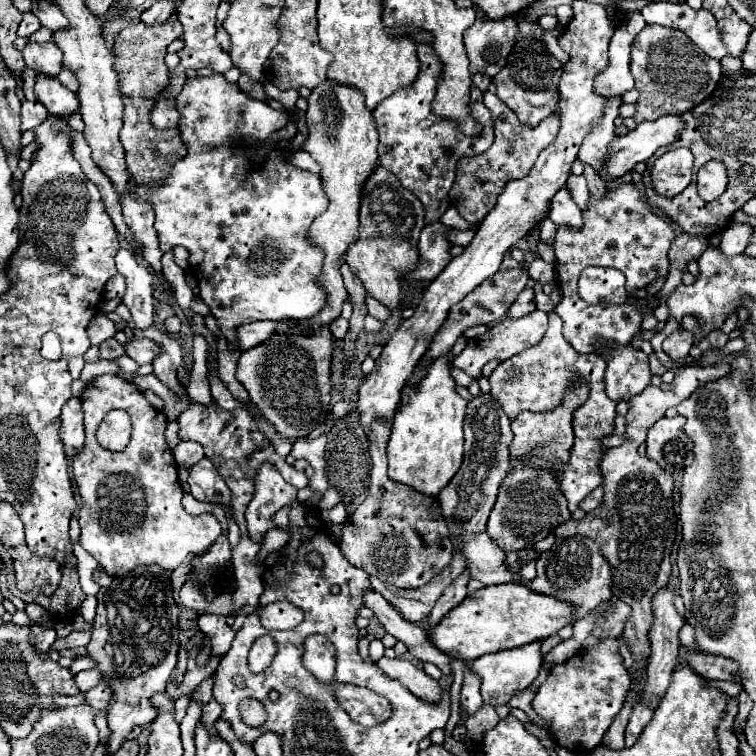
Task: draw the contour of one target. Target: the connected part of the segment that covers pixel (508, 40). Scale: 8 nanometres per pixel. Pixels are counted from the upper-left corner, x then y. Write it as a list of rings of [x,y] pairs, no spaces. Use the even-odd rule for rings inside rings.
[[[477,17],[477,21],[463,35],[471,73],[495,77],[515,45],[515,35],[517,25],[513,17],[505,17],[501,21]]]

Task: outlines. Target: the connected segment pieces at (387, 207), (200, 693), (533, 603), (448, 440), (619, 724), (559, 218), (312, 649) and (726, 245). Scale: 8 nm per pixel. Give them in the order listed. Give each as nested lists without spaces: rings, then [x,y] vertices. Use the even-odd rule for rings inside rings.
[[[377,167],[363,185],[359,221],[359,239],[347,249],[347,265],[361,279],[371,297],[389,309],[399,309],[405,305],[403,273],[411,273],[415,261],[419,261],[417,243],[425,225],[423,205],[393,173]]]
[[[210,676],[203,680],[198,687],[195,688],[192,695],[201,703],[201,706],[207,704],[212,698],[212,689],[214,686],[214,679]]]
[[[505,583],[505,585],[489,585],[479,591],[473,591],[459,603],[447,617],[429,629],[427,635],[443,653],[449,653],[451,659],[461,659],[465,663],[475,661],[475,657],[513,649],[527,645],[531,641],[547,639],[555,635],[561,627],[569,625],[573,619],[573,607],[565,601],[559,601],[549,595],[541,595],[531,591],[523,583]]]
[[[447,355],[435,359],[417,387],[405,387],[401,391],[401,399],[403,403],[393,419],[393,433],[387,445],[389,477],[419,489],[423,495],[437,497],[463,461],[463,419],[467,401],[455,391],[451,359]]]
[[[629,693],[625,707],[621,709],[621,713],[617,715],[617,719],[613,721],[613,725],[609,727],[609,731],[607,731],[605,737],[603,737],[603,745],[607,745],[609,749],[619,751],[619,749],[625,747],[625,743],[623,743],[623,731],[625,731],[625,725],[627,725],[627,721],[629,721],[629,715],[631,715],[633,699],[635,699],[635,693]]]
[[[561,189],[553,201],[551,201],[551,211],[549,211],[549,219],[559,227],[559,225],[567,225],[571,229],[581,229],[583,227],[583,219],[581,219],[581,209],[575,205],[575,201],[571,199],[571,193],[567,189]]]
[[[311,635],[305,641],[305,667],[321,681],[331,681],[331,675],[335,673],[335,649],[331,641],[327,641],[325,635]]]
[[[731,223],[721,233],[719,249],[729,257],[739,255],[739,253],[745,251],[745,247],[749,243],[749,237],[751,237],[751,225],[749,223]]]

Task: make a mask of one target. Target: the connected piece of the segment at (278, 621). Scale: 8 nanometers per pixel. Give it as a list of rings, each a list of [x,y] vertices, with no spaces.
[[[288,601],[261,607],[259,619],[267,629],[291,629],[303,621],[303,611]]]

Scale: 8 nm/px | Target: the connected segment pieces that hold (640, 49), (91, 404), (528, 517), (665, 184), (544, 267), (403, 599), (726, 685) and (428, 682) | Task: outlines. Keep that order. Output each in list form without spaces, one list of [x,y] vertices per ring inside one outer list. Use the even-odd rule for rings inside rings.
[[[645,25],[631,45],[631,75],[635,79],[635,89],[639,91],[633,119],[641,123],[693,109],[719,85],[723,71],[721,63],[707,57],[683,31],[663,25]]]
[[[99,375],[91,383],[87,383],[81,405],[85,413],[85,447],[79,455],[71,459],[73,475],[79,487],[81,495],[81,509],[79,509],[79,525],[81,525],[81,545],[85,551],[89,551],[103,571],[111,577],[121,577],[127,571],[135,569],[137,565],[161,565],[163,569],[175,569],[179,567],[187,557],[205,553],[213,543],[215,537],[221,535],[221,525],[211,513],[203,513],[199,517],[191,517],[185,513],[181,505],[181,483],[177,477],[177,465],[173,459],[173,451],[169,449],[165,441],[165,427],[167,417],[163,417],[163,411],[157,411],[149,405],[149,401],[143,397],[143,393],[133,385],[131,381],[125,381],[117,375]],[[111,409],[123,409],[131,415],[131,441],[125,451],[107,451],[103,449],[97,439],[95,431],[99,423],[103,421],[105,413]]]
[[[579,377],[563,397],[563,403],[547,413],[522,411],[512,422],[511,473],[501,481],[497,501],[487,521],[487,535],[507,551],[529,549],[571,517],[567,499],[559,491],[559,471],[569,461],[573,445],[573,413],[589,397],[589,385]]]
[[[671,149],[655,159],[651,167],[651,181],[657,195],[677,197],[689,181],[693,169],[693,155],[685,149]]]
[[[535,259],[535,261],[527,267],[527,273],[529,273],[535,281],[539,281],[539,283],[543,283],[543,285],[553,285],[553,283],[557,281],[557,277],[555,277],[555,267],[553,267],[551,263],[545,263],[543,259]]]
[[[453,553],[451,565],[439,573],[439,577],[433,577],[427,585],[419,589],[397,589],[393,585],[387,585],[379,579],[371,577],[371,585],[375,591],[379,591],[407,621],[419,623],[425,621],[435,605],[435,601],[441,597],[443,589],[467,567],[463,561],[463,553]]]
[[[707,681],[707,685],[717,687],[717,689],[723,689],[727,695],[733,695],[733,697],[737,697],[739,691],[741,691],[741,685],[731,683],[731,681]]]
[[[383,657],[383,659],[379,659],[377,667],[383,669],[391,679],[401,681],[421,701],[427,701],[427,703],[439,701],[439,697],[441,697],[439,683],[435,679],[431,679],[425,671],[415,667],[411,661],[399,659],[399,657],[395,657],[395,659]]]

